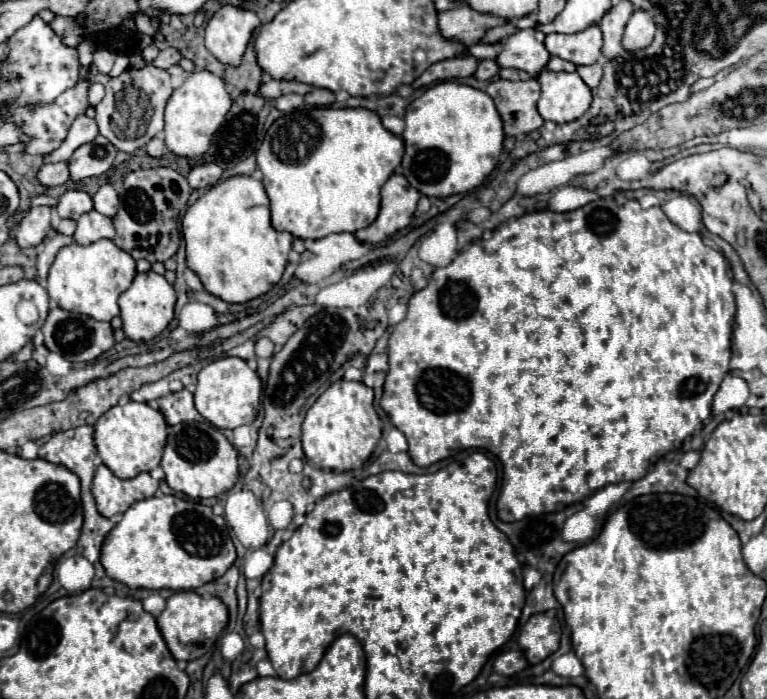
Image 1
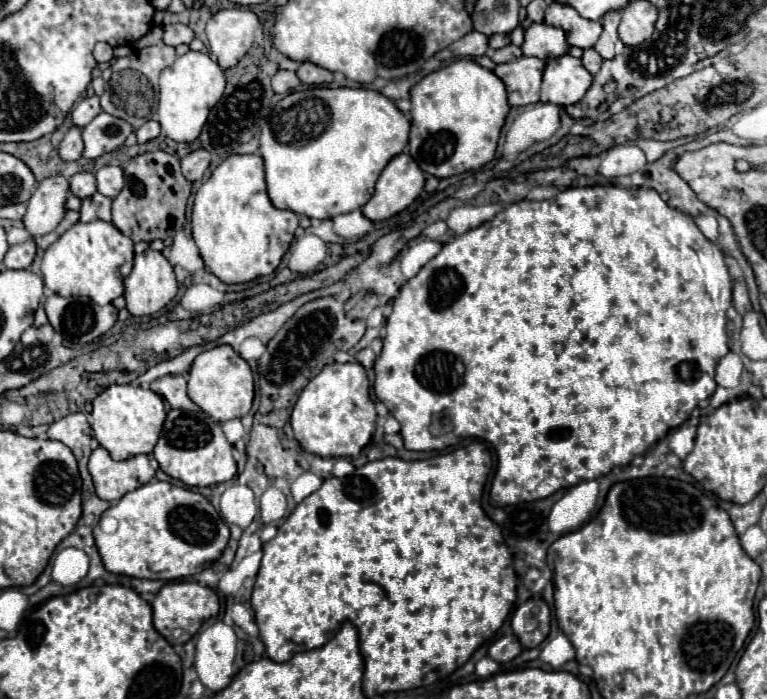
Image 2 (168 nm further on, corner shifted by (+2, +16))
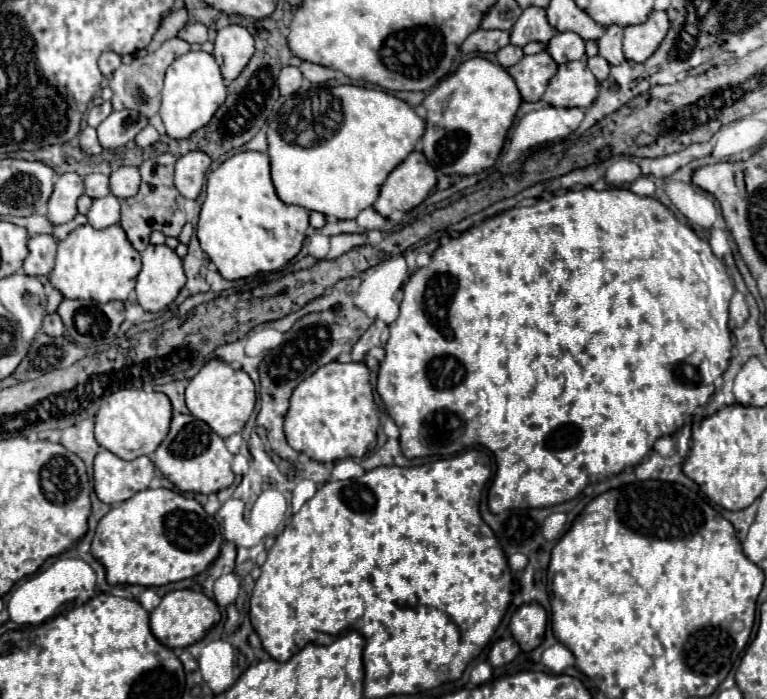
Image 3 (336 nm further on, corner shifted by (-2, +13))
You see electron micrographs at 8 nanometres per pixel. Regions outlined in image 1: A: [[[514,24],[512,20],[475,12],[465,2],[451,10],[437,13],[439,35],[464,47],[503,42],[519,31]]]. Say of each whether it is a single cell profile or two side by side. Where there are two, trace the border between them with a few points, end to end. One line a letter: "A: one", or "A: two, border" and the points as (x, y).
A: two, border (507, 20), (503, 25), (489, 28), (480, 37), (479, 42)

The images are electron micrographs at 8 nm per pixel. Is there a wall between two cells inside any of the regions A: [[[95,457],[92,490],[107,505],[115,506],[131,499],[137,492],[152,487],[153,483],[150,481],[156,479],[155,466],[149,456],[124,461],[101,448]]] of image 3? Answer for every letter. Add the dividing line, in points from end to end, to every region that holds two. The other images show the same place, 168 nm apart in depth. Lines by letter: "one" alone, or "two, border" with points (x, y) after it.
A: one

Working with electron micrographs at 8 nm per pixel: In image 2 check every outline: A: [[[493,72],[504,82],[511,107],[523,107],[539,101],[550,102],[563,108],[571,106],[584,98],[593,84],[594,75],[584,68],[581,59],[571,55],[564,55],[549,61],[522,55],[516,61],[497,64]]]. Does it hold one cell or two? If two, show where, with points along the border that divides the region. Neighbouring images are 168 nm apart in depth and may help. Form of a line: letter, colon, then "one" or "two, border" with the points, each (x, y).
A: two, border (546, 61), (540, 83), (540, 100)

